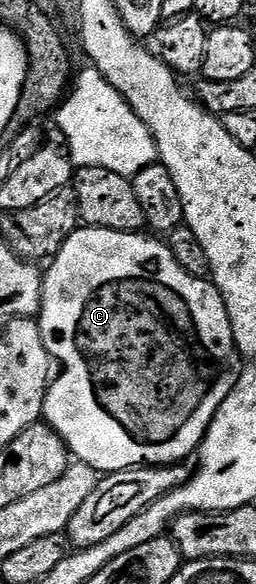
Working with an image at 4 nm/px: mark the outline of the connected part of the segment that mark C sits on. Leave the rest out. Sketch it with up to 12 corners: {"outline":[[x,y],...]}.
{"outline":[[163,240],[43,274],[47,424],[97,474],[197,452],[238,350]]}

